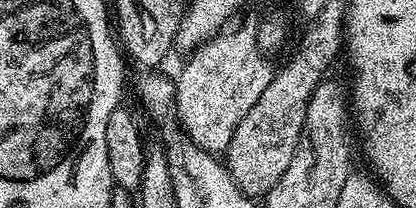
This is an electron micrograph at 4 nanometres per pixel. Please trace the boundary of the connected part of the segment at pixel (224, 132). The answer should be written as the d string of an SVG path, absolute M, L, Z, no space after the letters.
M256 21L245 22L242 26L236 26L217 34L192 51L186 57L189 59L186 60L181 75L175 78L177 120L180 122L182 130L188 134L189 139L196 146L214 156L224 155L228 151L235 128L239 128L239 122L243 120L243 116L247 116L247 112L251 112L255 100L259 100L259 96L263 96L263 91L267 89L267 84L271 84L275 73L275 66L268 62L270 59L261 52L260 46L256 42L258 23Z

